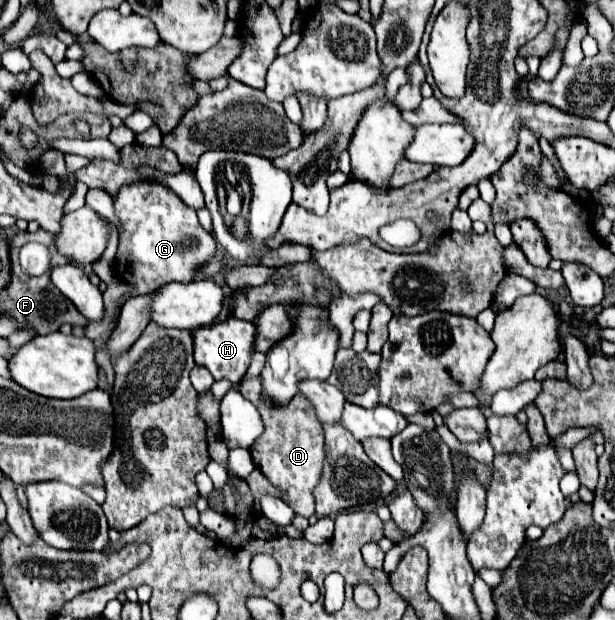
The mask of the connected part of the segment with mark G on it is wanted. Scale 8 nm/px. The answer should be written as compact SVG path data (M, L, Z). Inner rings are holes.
M155 181L123 185L113 197L113 207L121 225L115 269L121 281L131 285L131 291L125 293L117 303L113 317L117 323L117 315L129 297L153 293L157 287L171 281L195 281L197 271L217 253L217 241L201 227L195 209L187 207L177 195L173 195L173 191Z

